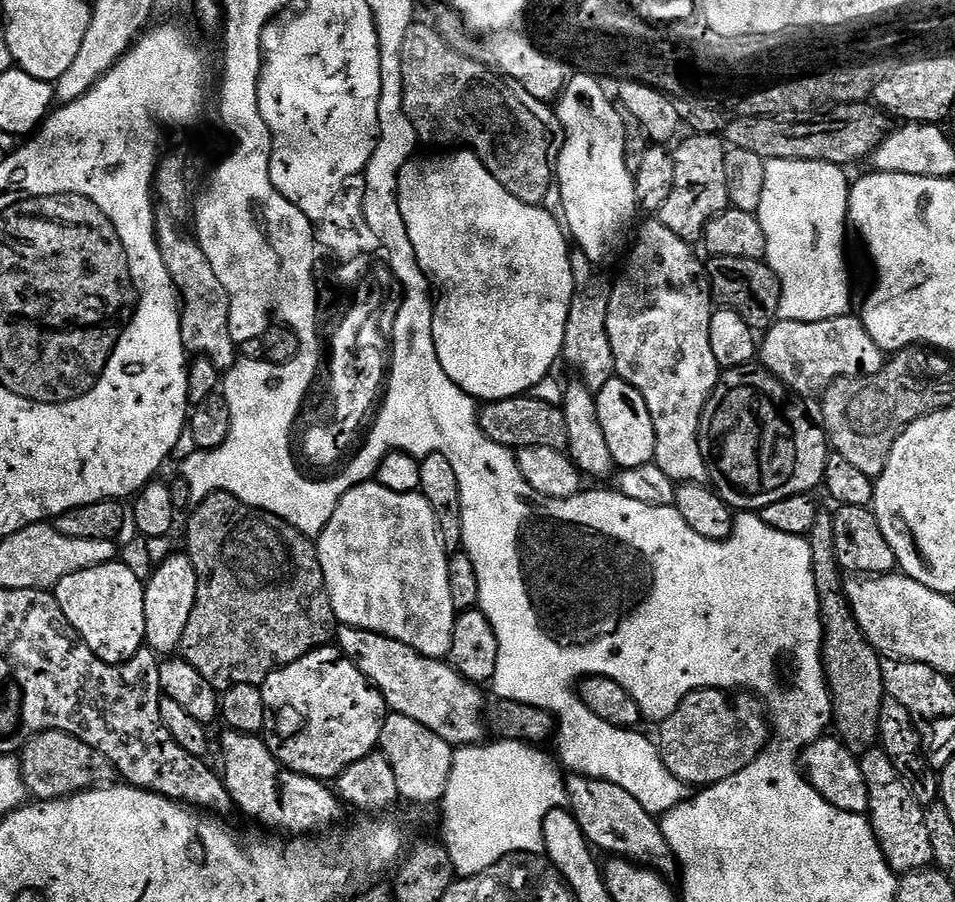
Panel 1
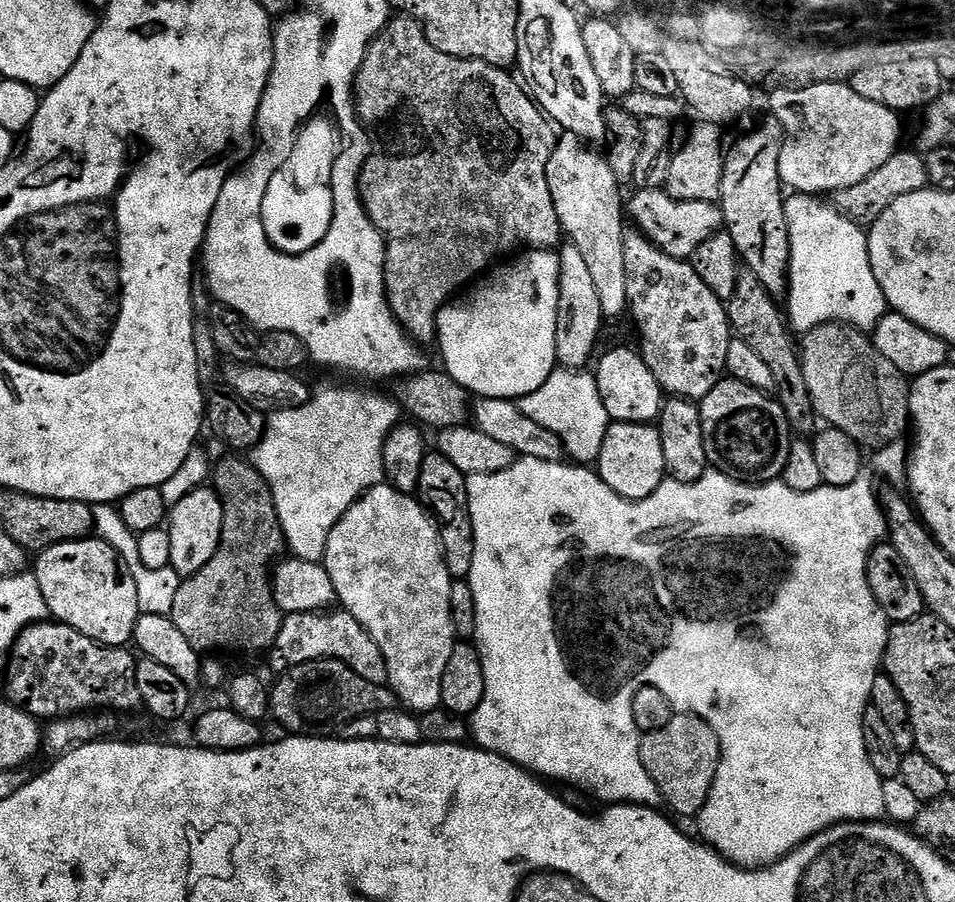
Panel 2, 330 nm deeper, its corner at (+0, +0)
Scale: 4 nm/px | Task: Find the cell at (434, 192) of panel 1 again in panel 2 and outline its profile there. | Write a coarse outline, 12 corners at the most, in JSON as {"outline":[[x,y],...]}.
{"outline":[[528,250],[436,315],[443,371],[516,402],[557,371],[560,257]]}

